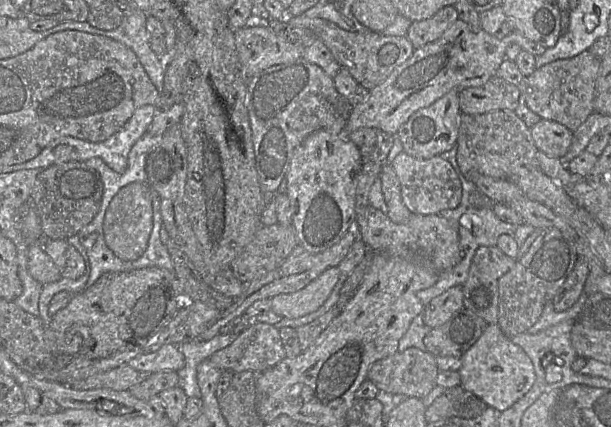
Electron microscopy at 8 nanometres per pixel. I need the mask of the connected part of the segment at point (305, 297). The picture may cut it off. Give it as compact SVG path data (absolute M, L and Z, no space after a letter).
M338 266L327 268L297 292L272 297L271 310L285 318L298 318L319 309L340 278Z

